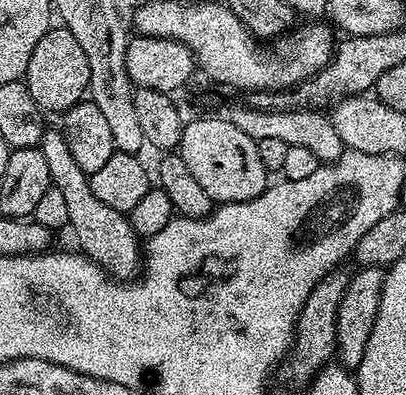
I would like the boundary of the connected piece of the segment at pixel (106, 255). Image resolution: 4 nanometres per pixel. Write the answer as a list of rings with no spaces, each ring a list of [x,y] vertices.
[[[48,128],[38,143],[38,149],[49,162],[51,184],[61,191],[65,198],[65,207],[69,211],[67,224],[70,232],[75,232],[79,240],[78,248],[90,261],[96,261],[107,274],[116,279],[131,279],[141,269],[141,238],[133,231],[128,214],[113,211],[106,203],[101,203],[97,195],[93,195],[88,174],[77,167],[73,154],[69,151],[69,143],[65,143],[62,132],[58,128]]]

